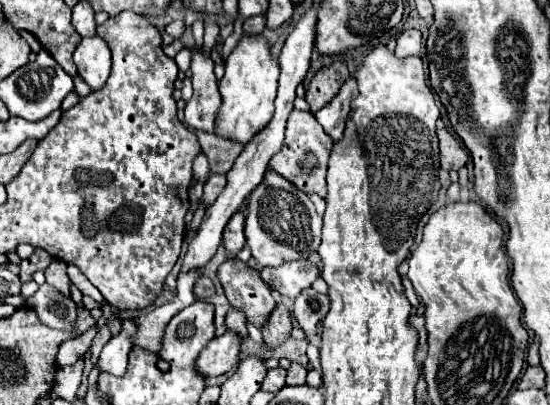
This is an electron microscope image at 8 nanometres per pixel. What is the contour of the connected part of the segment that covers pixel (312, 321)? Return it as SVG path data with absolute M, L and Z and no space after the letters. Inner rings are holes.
M306 288L300 292L300 296L294 302L294 318L300 324L300 328L306 334L306 342L314 342L316 336L320 336L320 322L322 316L328 312L328 296L318 294L314 288Z

